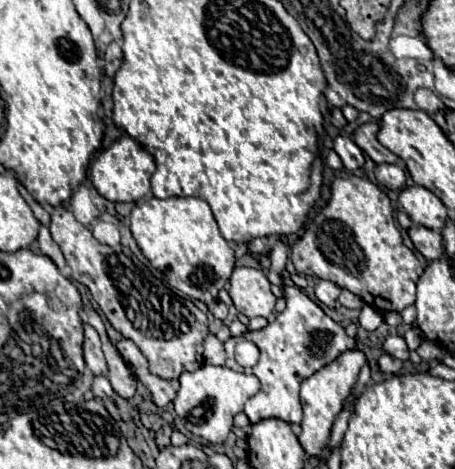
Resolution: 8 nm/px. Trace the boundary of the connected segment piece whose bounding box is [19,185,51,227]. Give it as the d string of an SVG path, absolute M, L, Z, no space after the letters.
M19 185L19 191L21 191L21 195L23 195L23 199L29 203L29 207L31 207L31 211L33 211L33 215L47 227L49 225L49 221L51 221L51 215L49 215L49 211L47 209L43 209L27 191L25 191L25 187L23 185Z

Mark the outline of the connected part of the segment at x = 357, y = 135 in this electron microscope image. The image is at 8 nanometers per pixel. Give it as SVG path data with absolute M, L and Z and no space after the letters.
M375 121L367 123L367 125L361 125L355 129L353 133L353 141L379 165L379 163L399 163L401 159L387 151L387 147L383 147L377 139L377 133L379 133L379 125Z

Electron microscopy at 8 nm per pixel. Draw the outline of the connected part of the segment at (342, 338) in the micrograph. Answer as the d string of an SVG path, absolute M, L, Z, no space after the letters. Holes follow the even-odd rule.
M285 285L285 289L287 289L287 307L283 313L275 317L273 323L269 323L259 331L247 331L241 337L231 337L225 343L227 367L233 371L251 373L261 381L261 389L245 403L245 415L249 417L251 423L259 423L269 417L277 417L287 423L301 423L303 417L301 401L299 401L301 381L305 377L311 377L315 371L329 365L331 361L335 361L343 351L357 347L355 339L347 337L345 329L339 323L331 321L321 311L321 307L315 305L299 287ZM243 339L253 341L261 351L257 365L251 369L245 369L235 361L235 353L233 353L235 345Z

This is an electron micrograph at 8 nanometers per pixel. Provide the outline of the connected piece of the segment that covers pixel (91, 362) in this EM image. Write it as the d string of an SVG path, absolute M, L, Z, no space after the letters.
M83 323L83 325L85 325L85 343L83 343L85 363L93 371L93 375L107 375L107 363L101 351L99 333L89 323Z

